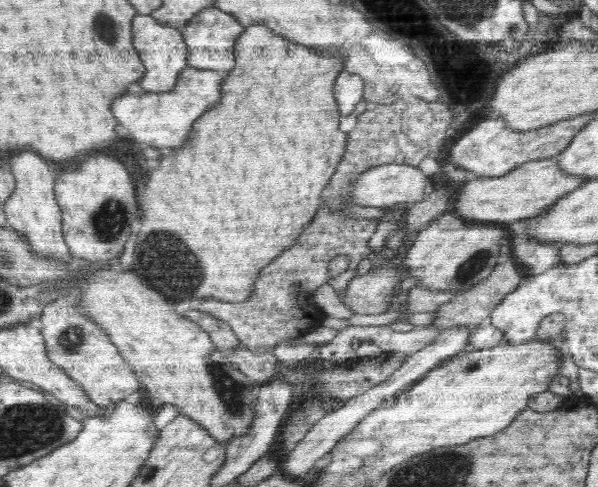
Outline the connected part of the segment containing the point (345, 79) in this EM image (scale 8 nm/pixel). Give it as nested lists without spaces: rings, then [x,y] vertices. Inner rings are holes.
[[[345,70],[337,76],[334,91],[340,114],[349,116],[355,110],[355,106],[364,100],[363,79]]]

